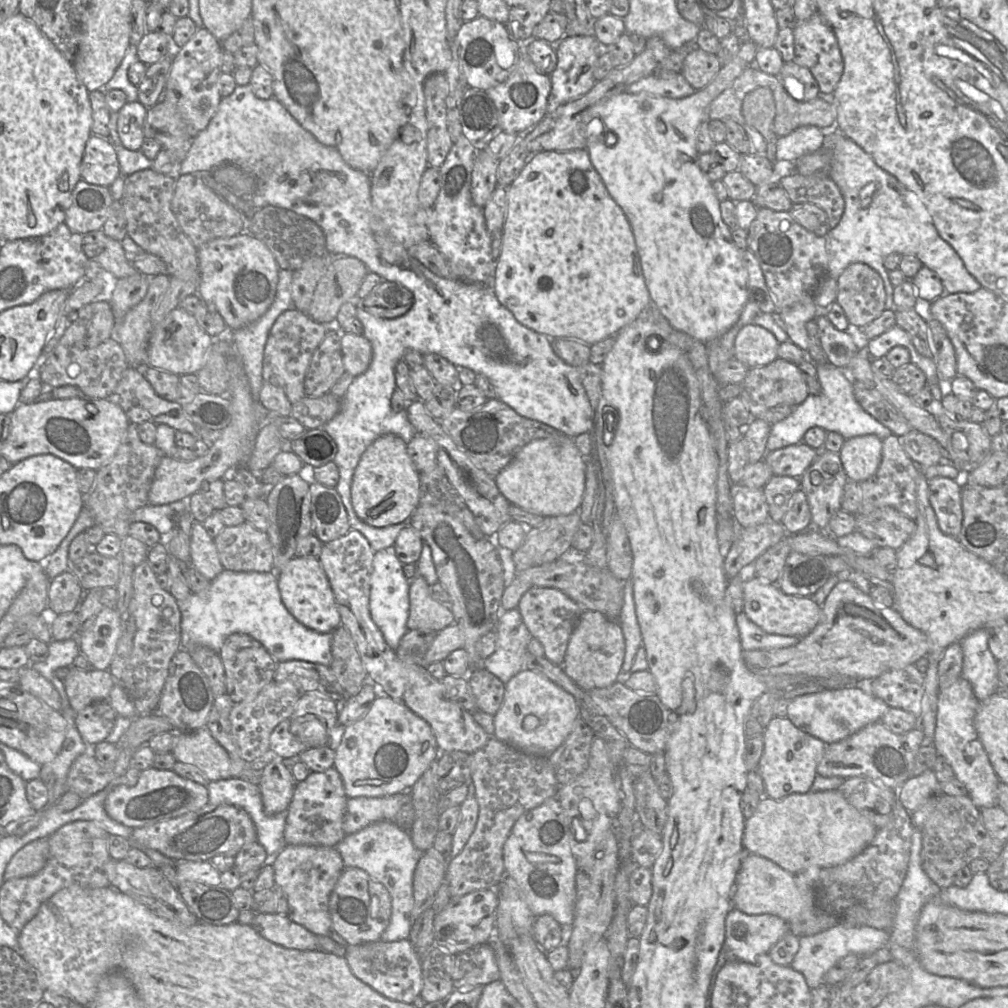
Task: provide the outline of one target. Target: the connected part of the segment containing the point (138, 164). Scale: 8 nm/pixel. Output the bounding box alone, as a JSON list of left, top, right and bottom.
[108,112,153,176]

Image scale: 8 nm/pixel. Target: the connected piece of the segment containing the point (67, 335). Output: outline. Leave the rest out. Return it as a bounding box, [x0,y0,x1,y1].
[38,301,130,399]

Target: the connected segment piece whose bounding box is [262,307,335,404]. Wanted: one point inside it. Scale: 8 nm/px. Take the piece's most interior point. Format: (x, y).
(292, 340)

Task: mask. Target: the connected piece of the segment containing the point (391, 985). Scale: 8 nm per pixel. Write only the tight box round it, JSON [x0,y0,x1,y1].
[344,939,422,1003]

